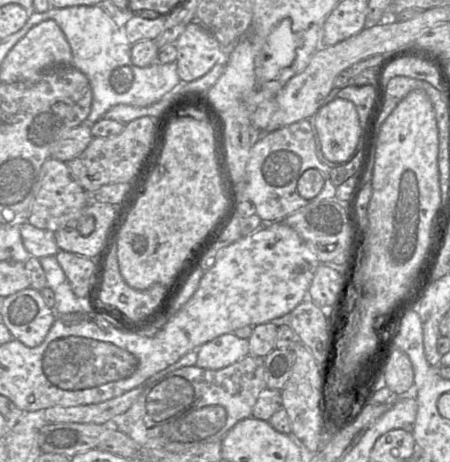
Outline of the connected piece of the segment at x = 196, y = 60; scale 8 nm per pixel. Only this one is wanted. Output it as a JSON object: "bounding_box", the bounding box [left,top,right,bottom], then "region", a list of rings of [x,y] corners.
{"bounding_box":[176,22,226,81],"region":[[[191,22],[176,40],[177,73],[182,81],[194,81],[224,60],[226,52],[198,22]]]}

